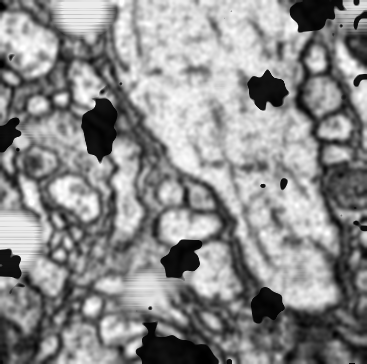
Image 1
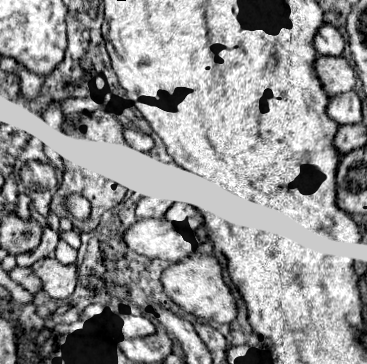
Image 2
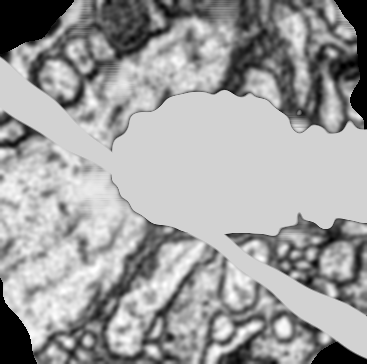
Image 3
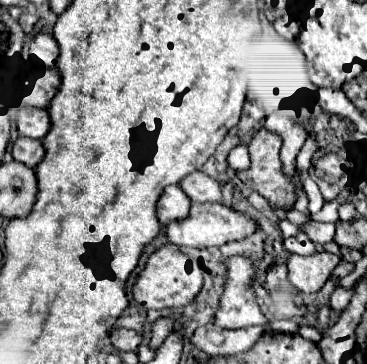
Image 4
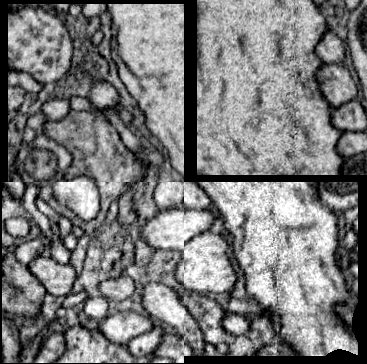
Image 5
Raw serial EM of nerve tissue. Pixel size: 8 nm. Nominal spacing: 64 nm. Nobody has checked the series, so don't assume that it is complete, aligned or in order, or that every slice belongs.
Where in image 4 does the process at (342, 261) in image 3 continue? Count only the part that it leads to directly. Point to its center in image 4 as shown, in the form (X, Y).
(307, 275)

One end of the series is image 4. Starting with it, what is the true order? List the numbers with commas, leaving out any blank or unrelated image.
4, 2, 5, 1, 3

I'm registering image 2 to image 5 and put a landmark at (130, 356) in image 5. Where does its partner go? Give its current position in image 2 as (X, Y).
(131, 360)

